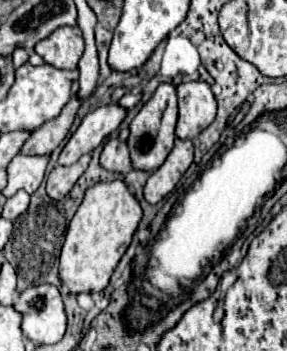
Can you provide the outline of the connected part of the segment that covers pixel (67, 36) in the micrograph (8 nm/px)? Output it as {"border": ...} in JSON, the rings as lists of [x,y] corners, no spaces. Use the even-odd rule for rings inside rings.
{"border":[[[78,26],[58,28],[50,38],[38,42],[36,54],[50,66],[62,70],[74,70],[84,52],[84,40]]]}

